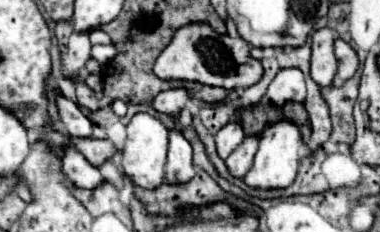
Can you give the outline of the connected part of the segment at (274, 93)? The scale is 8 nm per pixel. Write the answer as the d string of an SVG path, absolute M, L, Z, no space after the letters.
M284 68L276 74L276 78L270 82L268 92L264 96L266 100L282 106L288 100L304 102L306 98L306 84L304 74L300 68Z

